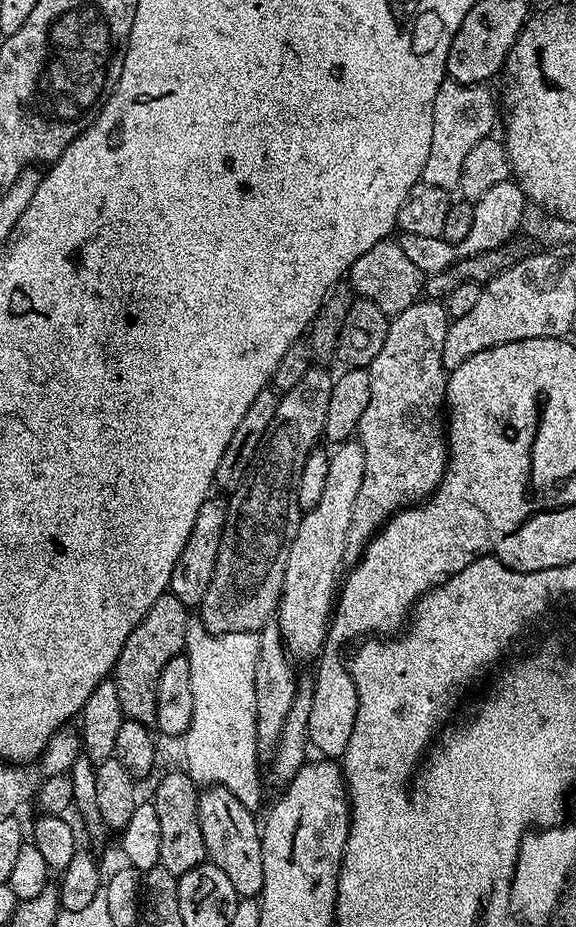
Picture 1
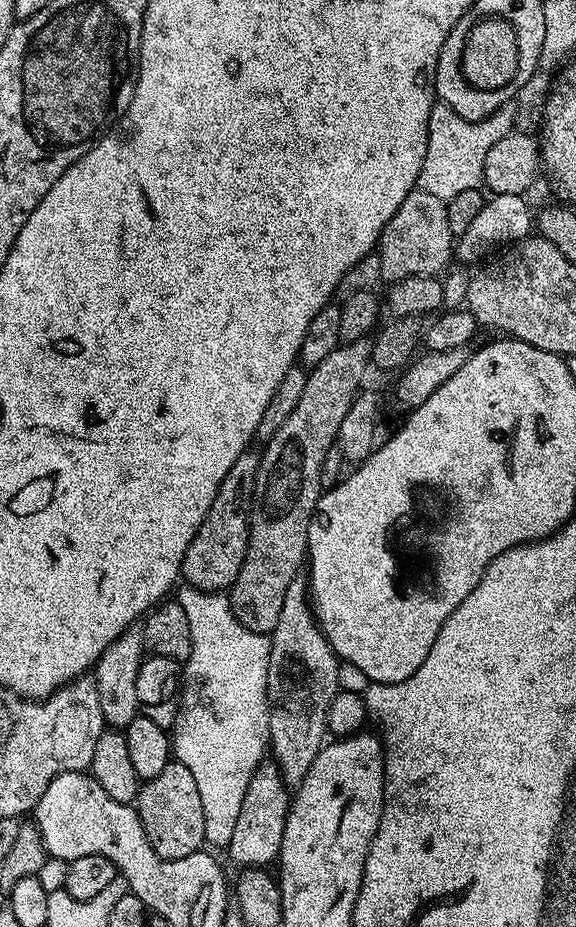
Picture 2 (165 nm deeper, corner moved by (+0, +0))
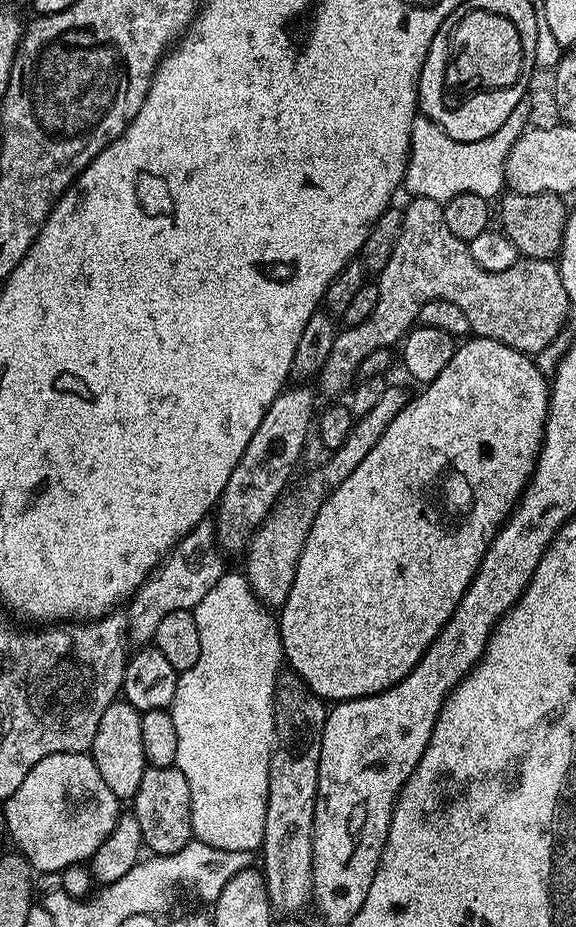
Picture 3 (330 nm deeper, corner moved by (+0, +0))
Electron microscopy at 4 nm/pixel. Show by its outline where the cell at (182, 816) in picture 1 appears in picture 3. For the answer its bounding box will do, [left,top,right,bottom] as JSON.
[134,767,192,856]

